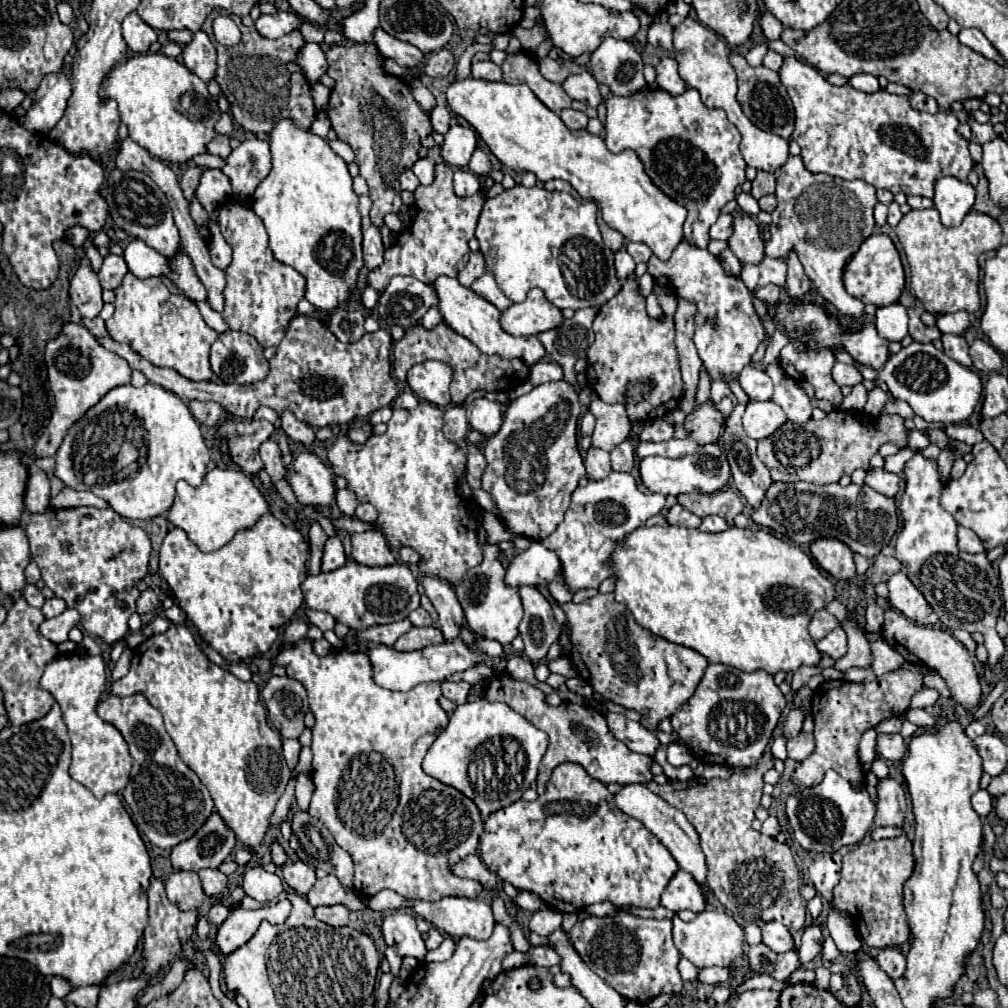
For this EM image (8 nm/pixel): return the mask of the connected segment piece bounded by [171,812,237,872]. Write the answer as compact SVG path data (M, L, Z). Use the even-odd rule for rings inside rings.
M213 812L191 838L179 842L171 850L171 864L175 870L193 872L199 872L201 868L219 868L235 846L235 832L217 812Z

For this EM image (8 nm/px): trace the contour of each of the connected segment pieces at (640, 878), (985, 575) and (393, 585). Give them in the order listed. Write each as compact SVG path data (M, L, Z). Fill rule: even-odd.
M561 762L559 766L553 768L551 772L551 780L547 786L547 792L543 796L539 796L535 802L515 802L511 806L505 806L503 810L497 810L495 814L491 814L485 822L485 830L481 834L479 840L479 850L481 850L481 860L485 862L485 866L497 874L503 882L511 882L515 888L519 890L527 890L537 894L547 906L551 906L553 910L559 912L581 912L587 906L595 904L595 902L611 902L615 908L625 908L625 906L637 906L637 908L657 908L661 906L661 892L667 886L667 882L671 880L671 874L675 874L675 870L679 870L675 858L669 854L669 850L635 818L631 818L629 814L621 812L615 802L613 802L613 794L607 790L607 786L595 778L591 778L585 768L577 762Z
M915 454L905 464L905 490L899 504L903 528L895 540L895 556L905 566L909 580L925 596L945 628L963 628L967 632L981 632L985 636L989 666L995 666L1005 652L1005 644L995 632L995 620L1003 604L1001 594L997 594L999 576L985 552L965 554L957 548L957 522L939 504L941 492L943 484L939 480L937 460L927 460L923 454Z
M347 562L333 572L319 572L317 576L307 576L301 584L305 604L313 610L329 612L337 622L361 632L375 624L393 624L405 620L419 606L417 580L407 564L391 566L363 566L357 562Z

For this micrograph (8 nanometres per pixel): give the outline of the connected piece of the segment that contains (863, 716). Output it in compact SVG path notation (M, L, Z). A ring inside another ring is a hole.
M909 666L881 674L865 684L853 684L847 680L823 682L813 692L813 720L815 726L819 726L815 728L815 750L795 768L793 784L799 788L817 786L827 770L835 770L853 786L861 786L865 780L865 770L857 756L857 744L863 732L861 726L877 726L881 720L905 714L913 694L923 688L923 676Z

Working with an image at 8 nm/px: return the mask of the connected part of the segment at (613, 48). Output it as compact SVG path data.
M605 38L601 46L593 52L591 62L589 62L591 74L597 78L597 82L605 82L613 94L617 96L631 96L645 88L643 80L643 60L641 54L635 50L635 46L627 40L617 40L617 38Z

